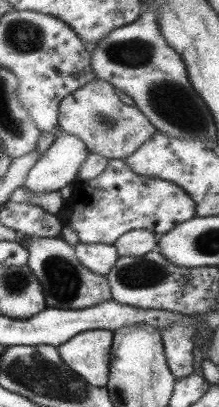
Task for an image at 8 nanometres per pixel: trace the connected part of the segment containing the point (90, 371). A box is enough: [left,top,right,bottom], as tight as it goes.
[57,330,113,387]

